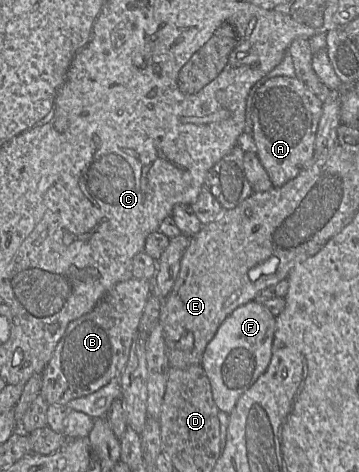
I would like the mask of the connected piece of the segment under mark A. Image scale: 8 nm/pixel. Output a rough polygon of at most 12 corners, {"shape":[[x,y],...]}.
{"shape":[[298,78],[250,90],[245,131],[274,187],[314,160],[322,102]]}

